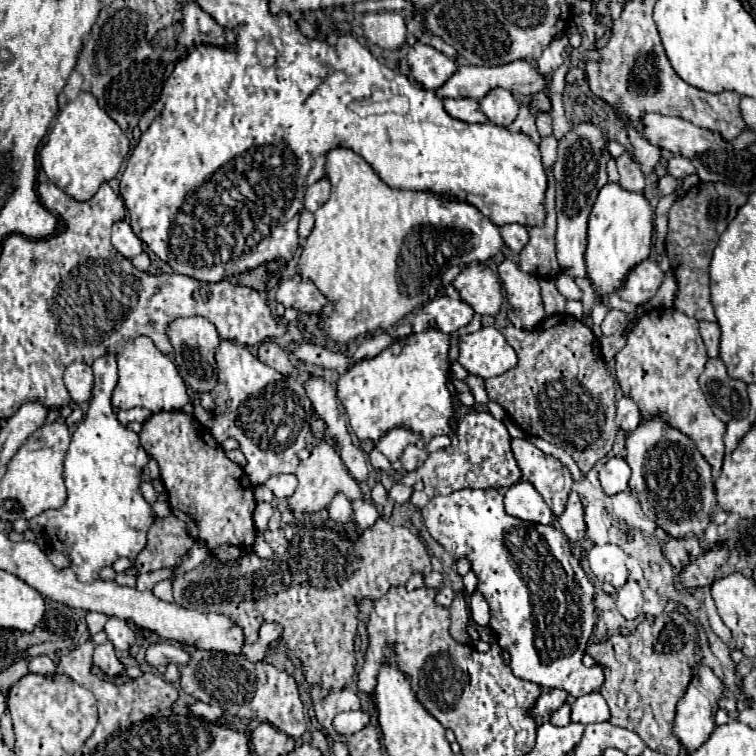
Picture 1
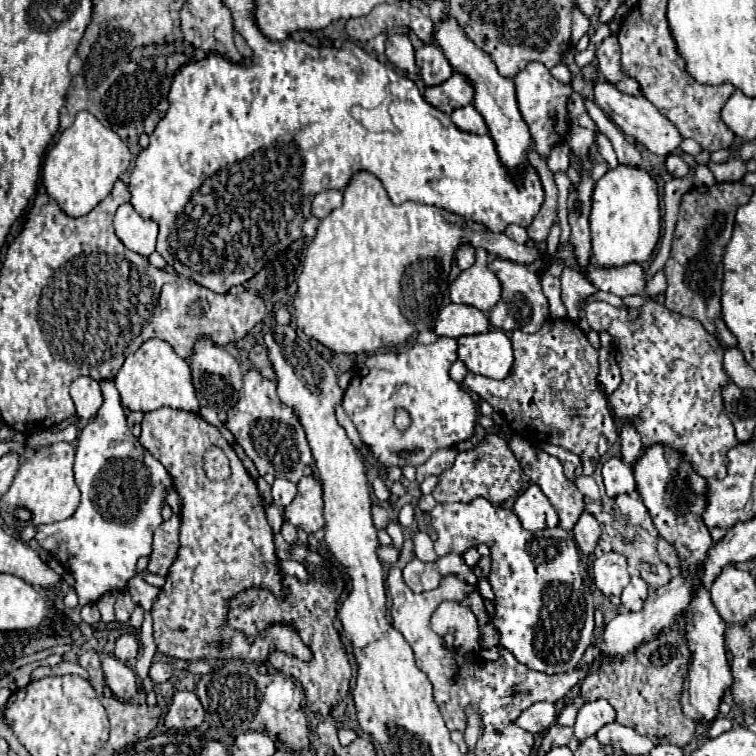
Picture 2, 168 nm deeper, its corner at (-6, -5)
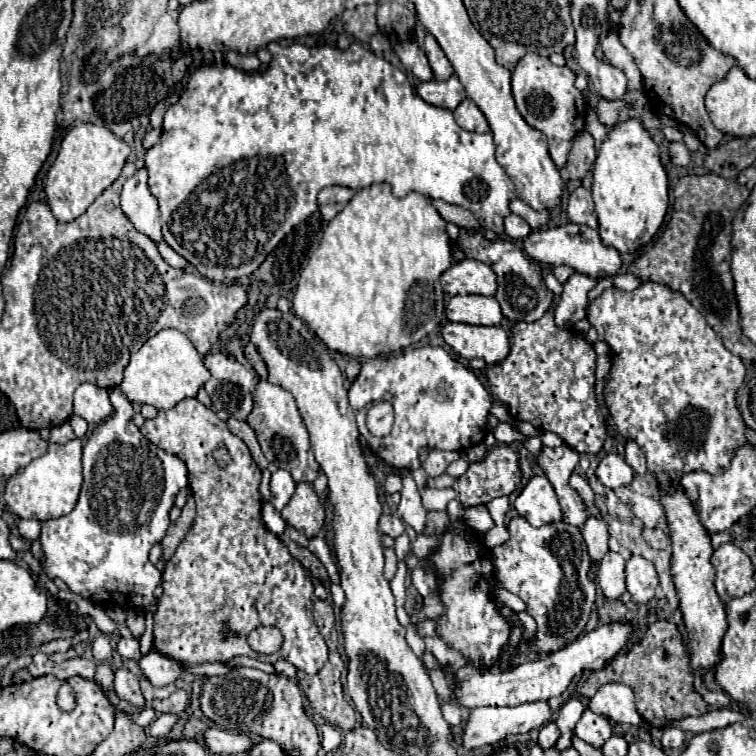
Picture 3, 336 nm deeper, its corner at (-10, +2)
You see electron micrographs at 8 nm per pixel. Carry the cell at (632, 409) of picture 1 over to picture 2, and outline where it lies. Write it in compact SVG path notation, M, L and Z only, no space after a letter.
M624 424L620 428L620 448L622 448L622 460L630 466L636 464L636 460L640 460L640 452L644 452L640 434L636 432L634 426Z

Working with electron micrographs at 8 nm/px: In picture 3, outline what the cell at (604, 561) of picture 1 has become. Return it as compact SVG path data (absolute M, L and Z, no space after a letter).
M608 551L598 567L598 585L608 599L618 599L626 591L626 559Z

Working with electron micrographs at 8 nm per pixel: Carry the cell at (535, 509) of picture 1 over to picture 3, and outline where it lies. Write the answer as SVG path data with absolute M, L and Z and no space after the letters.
M546 475L532 477L528 485L522 489L522 493L518 495L518 499L514 501L514 507L518 515L522 515L534 527L562 519L556 493L550 481L546 479Z

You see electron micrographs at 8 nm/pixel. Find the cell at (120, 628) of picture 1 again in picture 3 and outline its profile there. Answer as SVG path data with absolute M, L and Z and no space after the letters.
M130 637L130 639L120 639L118 645L116 645L116 651L122 655L122 659L140 659L142 653L140 653L140 645L138 645L138 639Z

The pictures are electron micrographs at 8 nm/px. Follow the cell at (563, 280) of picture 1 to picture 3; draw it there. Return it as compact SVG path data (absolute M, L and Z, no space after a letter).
M646 281L642 283L638 289L634 289L632 293L628 291L620 291L616 287L610 287L610 289L604 289L604 293L600 297L596 297L594 301L590 301L590 313L588 313L588 321L596 327L598 331L598 339L606 341L610 345L610 351L612 351L612 369L610 369L610 379L608 379L608 385L606 385L606 407L614 419L614 425L616 429L626 437L626 439L632 439L636 441L644 453L646 453L646 459L648 459L648 471L652 473L692 473L692 471L706 471L706 473L724 473L728 467L730 467L730 459L732 459L732 453L748 443L746 437L744 437L744 419L736 407L736 391L738 387L742 385L744 381L744 375L746 375L746 367L742 363L740 357L732 355L724 343L720 341L720 337L714 333L714 329L706 323L704 315L700 311L696 311L680 293L674 293L670 291L666 285L658 285L658 283L652 283L652 281Z

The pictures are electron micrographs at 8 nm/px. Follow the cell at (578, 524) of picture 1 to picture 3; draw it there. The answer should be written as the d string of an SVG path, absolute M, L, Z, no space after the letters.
M588 517L582 527L582 537L592 561L600 561L608 551L608 527L602 517Z

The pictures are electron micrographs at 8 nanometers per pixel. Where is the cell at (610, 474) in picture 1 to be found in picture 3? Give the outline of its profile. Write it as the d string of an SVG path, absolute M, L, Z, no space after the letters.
M608 453L600 461L600 465L596 469L596 475L598 475L598 479L600 479L602 485L606 485L610 489L616 489L616 487L632 483L634 469L618 453Z

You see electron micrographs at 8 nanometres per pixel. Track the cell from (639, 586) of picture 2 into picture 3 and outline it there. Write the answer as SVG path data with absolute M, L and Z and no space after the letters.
M630 557L626 563L626 583L632 595L632 601L638 605L646 605L658 587L658 575L654 565L644 557Z

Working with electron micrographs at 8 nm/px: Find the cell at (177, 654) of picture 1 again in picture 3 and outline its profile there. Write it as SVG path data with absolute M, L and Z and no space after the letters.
M158 651L144 655L140 659L140 669L150 679L150 683L156 687L164 687L168 683L174 683L178 679L178 675L182 673L182 667L178 661L166 657L166 655L160 655Z

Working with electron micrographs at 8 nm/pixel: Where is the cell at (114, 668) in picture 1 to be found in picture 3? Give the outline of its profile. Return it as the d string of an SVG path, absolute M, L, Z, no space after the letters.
M118 667L114 671L114 689L116 689L120 699L126 699L136 707L144 705L144 697L140 691L140 685L138 685L138 677L130 669Z

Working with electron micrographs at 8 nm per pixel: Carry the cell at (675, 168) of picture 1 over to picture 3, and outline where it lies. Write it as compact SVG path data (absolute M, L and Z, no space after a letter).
M670 143L668 153L670 153L670 159L672 159L674 165L684 167L684 165L690 163L690 151L688 151L686 145L682 145L682 143Z

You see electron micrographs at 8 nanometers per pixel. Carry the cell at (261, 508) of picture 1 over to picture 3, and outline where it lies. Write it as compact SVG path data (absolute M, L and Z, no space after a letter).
M266 501L264 507L262 507L262 519L264 519L266 527L268 527L274 535L282 535L282 533L284 533L284 529L286 529L286 521L282 519L280 511L278 511L270 501Z

